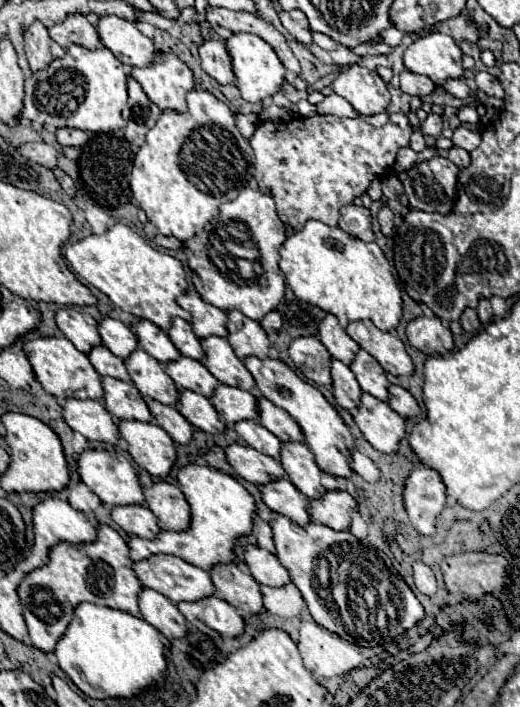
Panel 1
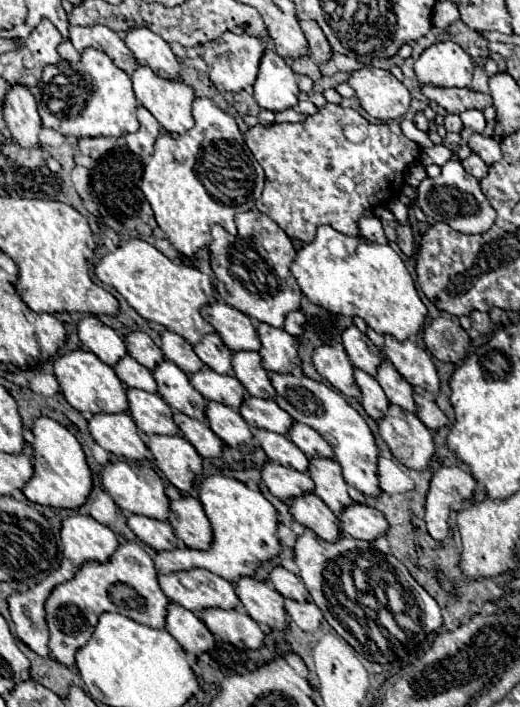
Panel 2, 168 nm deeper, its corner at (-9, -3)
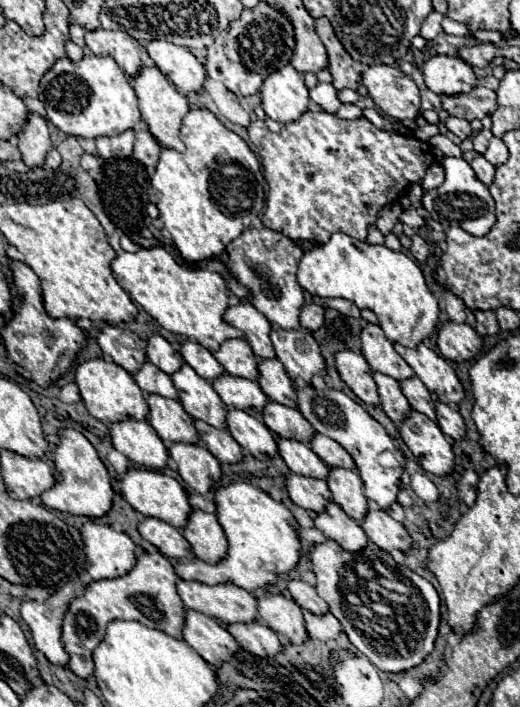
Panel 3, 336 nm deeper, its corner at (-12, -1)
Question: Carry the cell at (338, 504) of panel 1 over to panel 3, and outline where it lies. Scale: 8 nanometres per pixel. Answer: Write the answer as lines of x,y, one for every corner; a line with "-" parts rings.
368,510
364,520
360,522
360,528
368,536
368,540
372,540
376,546
380,546
386,552
394,548
406,552
412,546
412,540
406,528
400,522
392,520
386,510
376,510
376,512

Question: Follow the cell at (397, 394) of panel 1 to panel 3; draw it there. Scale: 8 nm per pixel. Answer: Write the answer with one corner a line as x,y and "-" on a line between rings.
436,402
436,424
440,426
440,430
446,434
446,436
450,436
450,438
454,438
454,440
458,440
458,438
464,438
464,432
466,432
466,428
464,428
464,420
462,420
462,416
458,414
458,410
454,410
452,406
448,406
448,404
444,404
444,402

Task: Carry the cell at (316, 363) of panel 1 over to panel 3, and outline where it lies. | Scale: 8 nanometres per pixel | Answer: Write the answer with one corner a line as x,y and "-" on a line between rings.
350,350
336,352
336,370
340,378
348,384
348,388
366,404
380,404
376,384
372,380
372,370
362,354
354,354

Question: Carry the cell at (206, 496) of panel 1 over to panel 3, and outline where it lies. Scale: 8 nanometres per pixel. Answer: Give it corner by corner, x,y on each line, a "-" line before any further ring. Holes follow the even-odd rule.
232,482
218,488
214,502
218,522
228,538
228,554
216,564
206,564
198,558
174,564
174,572
182,580
198,580
204,584
232,582
248,592
256,592
258,588
272,584
276,574
288,572
296,566
300,558
300,542
294,528
294,518
282,502
272,500
264,490
246,482
-
266,564
274,564
278,570
268,572

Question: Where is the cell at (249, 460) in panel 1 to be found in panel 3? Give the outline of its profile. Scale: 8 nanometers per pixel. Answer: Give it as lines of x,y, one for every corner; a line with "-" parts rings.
288,472
284,478
286,478
286,490
290,500
306,510
322,512
324,506
332,500
326,480
308,478
294,472

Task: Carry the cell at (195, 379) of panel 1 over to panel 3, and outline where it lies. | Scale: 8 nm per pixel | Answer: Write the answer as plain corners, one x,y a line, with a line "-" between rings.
222,374
214,378
210,384
228,408
232,406
240,408
254,418
260,416
260,412
264,410
264,404
268,402
268,396
262,392
262,388
256,382
246,380
246,378

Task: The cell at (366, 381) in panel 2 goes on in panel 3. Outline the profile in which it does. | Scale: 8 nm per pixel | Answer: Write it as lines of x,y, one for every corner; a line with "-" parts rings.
374,372
374,382
378,386
378,396
380,396
380,406
386,412
386,416
392,422
400,422
404,416
408,416
410,412
410,404
404,398
404,394
400,392
400,386
394,378

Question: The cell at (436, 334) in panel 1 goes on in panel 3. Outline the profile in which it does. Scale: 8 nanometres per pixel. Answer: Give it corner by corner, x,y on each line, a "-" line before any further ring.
446,322
438,330
438,348
446,360
464,362
476,356
476,352
482,348
482,340
468,324

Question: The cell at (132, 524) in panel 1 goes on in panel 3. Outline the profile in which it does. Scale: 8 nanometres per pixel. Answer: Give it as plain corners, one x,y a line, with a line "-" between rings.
144,518
138,524
138,532
144,540
154,544
168,558
178,560
178,558
186,558
190,554
190,544
180,534
180,530
158,518

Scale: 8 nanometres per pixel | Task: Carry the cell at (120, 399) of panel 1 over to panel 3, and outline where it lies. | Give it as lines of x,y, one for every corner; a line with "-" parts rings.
158,394
146,396
148,424
164,442
198,442
198,432
192,426
192,416
184,412
178,400

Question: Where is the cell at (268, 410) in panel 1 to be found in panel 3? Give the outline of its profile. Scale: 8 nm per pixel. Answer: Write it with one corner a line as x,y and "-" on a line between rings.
314,434
314,438
310,440
310,448
318,454
318,458
322,462
326,462
328,466
342,466
342,468
356,468
354,460
348,456
348,452
334,442
328,436
322,434

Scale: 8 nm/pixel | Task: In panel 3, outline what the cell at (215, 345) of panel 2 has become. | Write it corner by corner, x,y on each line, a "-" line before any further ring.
240,338
226,340
214,352
214,358
222,364
222,368
228,374
248,378
248,380
256,380
256,362
258,362
258,358
254,356
254,352
250,350
246,340
240,340

